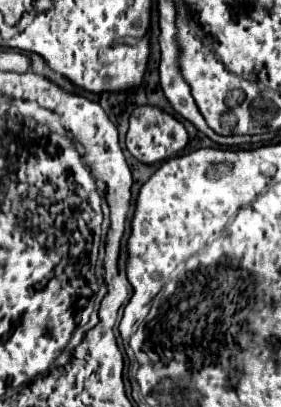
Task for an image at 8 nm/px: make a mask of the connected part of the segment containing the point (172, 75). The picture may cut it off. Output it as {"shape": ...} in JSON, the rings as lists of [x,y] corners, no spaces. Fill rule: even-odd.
{"shape":[[[161,17],[161,19],[159,19],[159,27],[161,27],[161,35],[159,35],[159,43],[161,43],[161,65],[159,65],[159,75],[161,75],[161,87],[163,87],[163,93],[165,93],[165,97],[169,99],[171,107],[173,107],[183,119],[191,121],[201,133],[205,133],[205,135],[207,135],[213,143],[217,143],[217,145],[237,147],[237,145],[243,145],[243,143],[257,143],[259,137],[249,137],[249,135],[221,137],[221,135],[213,133],[213,131],[207,127],[205,119],[201,117],[201,113],[199,113],[199,109],[197,109],[197,105],[195,105],[195,99],[191,97],[191,89],[189,89],[187,81],[183,79],[181,69],[179,69],[179,43],[177,43],[177,25],[175,25],[175,19],[169,19],[169,17],[165,19],[165,17]]]}

